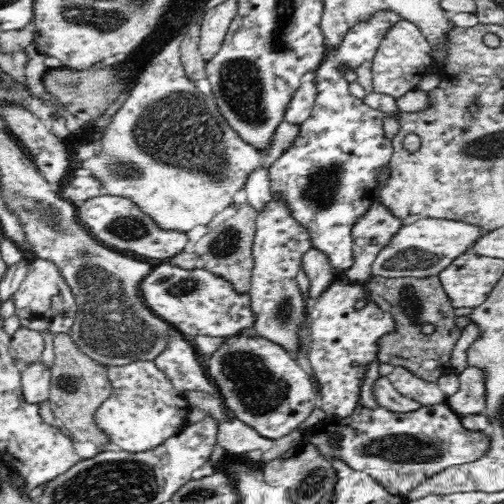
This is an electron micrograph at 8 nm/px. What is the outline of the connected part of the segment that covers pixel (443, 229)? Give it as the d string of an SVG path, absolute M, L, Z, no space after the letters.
M421 217L415 223L403 225L388 242L386 248L380 250L380 254L376 256L371 266L371 276L384 276L386 278L430 278L430 276L438 276L444 268L448 268L458 256L471 252L472 242L476 242L478 238L482 238L486 230L478 227L478 225L468 224L462 221L433 219Z

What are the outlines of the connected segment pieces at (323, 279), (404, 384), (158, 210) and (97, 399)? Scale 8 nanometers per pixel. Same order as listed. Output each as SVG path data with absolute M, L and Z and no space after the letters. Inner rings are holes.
M312 247L301 258L301 270L310 280L309 296L318 298L336 280L337 270L330 265L328 255Z
M395 367L387 377L400 395L410 398L420 405L442 404L448 398L437 383L425 381L407 368Z
M184 27L181 32L183 35L166 44L142 70L121 108L99 135L102 141L99 154L79 164L101 180L106 193L134 201L140 211L154 219L158 227L185 233L198 224L208 224L214 216L233 204L236 191L245 188L248 175L255 168L269 167L274 160L278 160L300 134L300 125L284 120L274 130L266 150L259 150L244 142L222 116L212 93L204 95L196 88L195 82L186 77L179 52L186 31L187 27Z
M54 333L55 357L50 370L50 407L58 426L68 430L74 441L93 442L98 450L104 451L108 437L97 426L95 415L98 408L112 395L113 387L108 379L107 365L90 358L80 350L68 333Z

